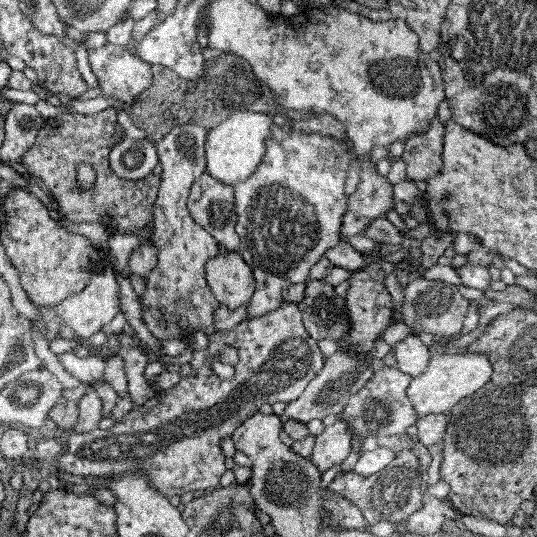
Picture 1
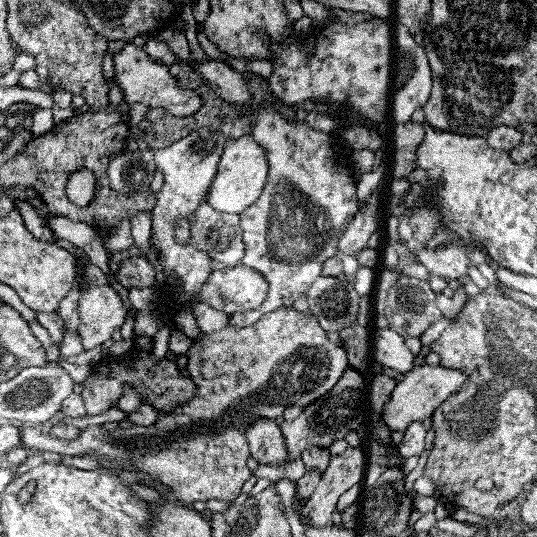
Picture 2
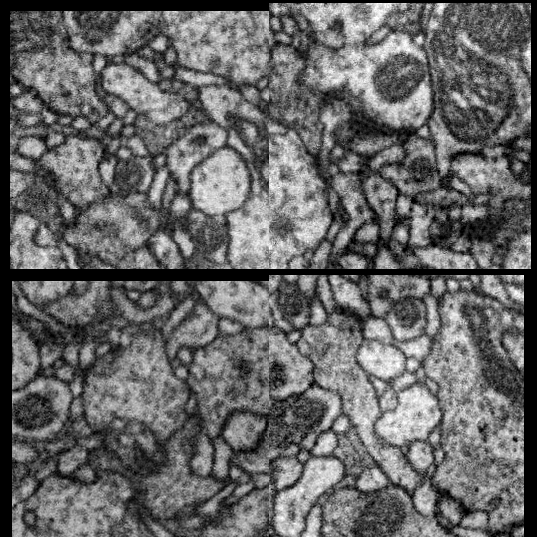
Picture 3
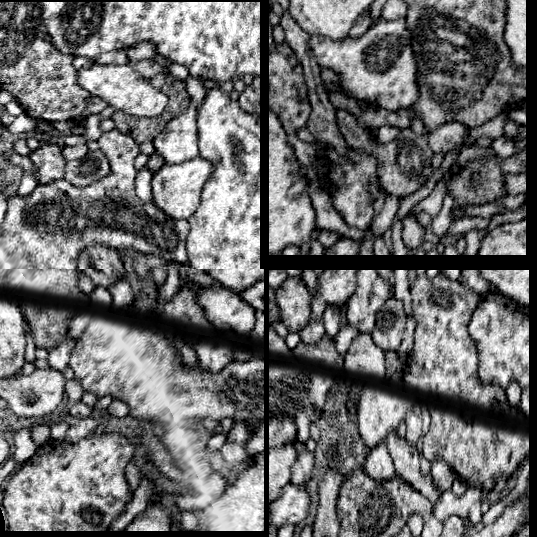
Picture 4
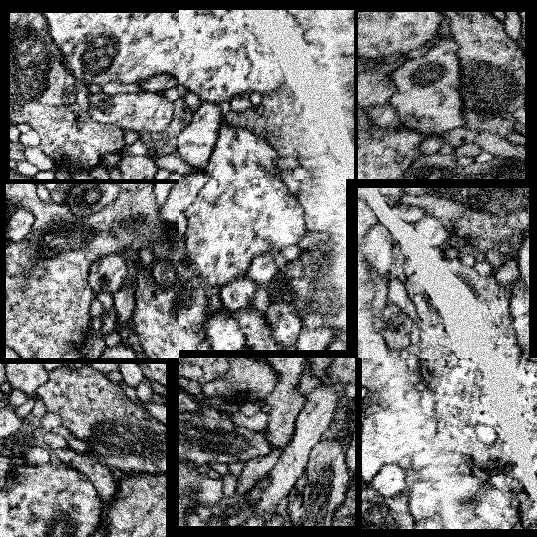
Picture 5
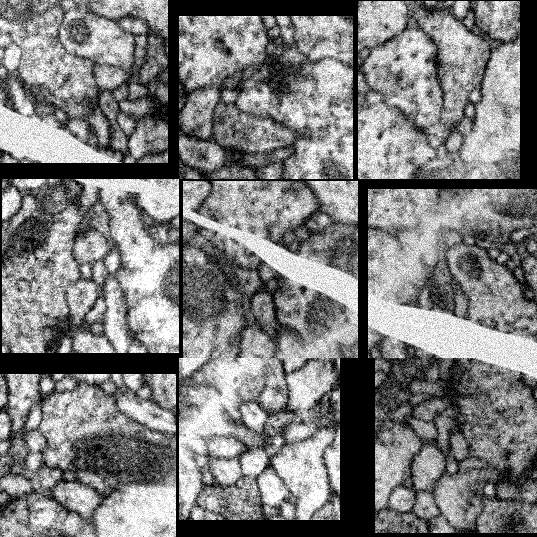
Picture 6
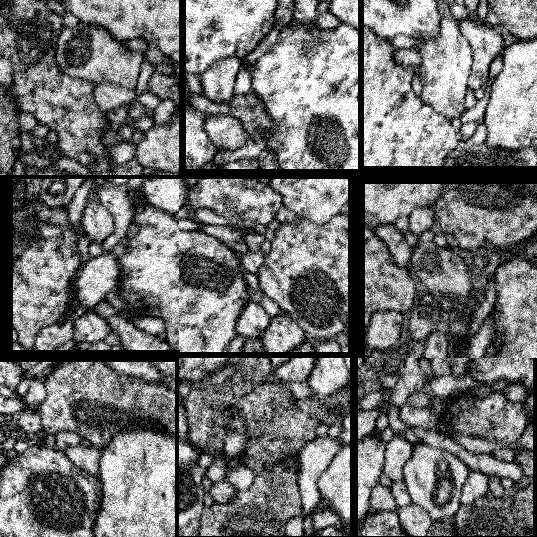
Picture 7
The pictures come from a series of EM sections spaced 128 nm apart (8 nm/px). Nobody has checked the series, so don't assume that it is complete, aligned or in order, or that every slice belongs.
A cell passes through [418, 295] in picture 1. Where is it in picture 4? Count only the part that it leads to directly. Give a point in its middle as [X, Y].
[390, 325]

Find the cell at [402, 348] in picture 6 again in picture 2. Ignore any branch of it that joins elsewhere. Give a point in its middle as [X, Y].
[385, 346]

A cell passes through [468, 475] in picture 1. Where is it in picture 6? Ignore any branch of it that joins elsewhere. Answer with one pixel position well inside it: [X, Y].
[498, 413]

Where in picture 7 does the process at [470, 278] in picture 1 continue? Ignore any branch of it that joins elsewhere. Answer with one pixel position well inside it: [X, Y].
[422, 218]

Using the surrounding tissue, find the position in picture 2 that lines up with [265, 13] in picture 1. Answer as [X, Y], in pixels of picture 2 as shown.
[285, 19]

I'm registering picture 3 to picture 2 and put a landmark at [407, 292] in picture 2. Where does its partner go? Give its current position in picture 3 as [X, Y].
[407, 302]

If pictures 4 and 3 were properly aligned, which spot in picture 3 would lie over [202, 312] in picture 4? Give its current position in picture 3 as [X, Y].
[231, 313]

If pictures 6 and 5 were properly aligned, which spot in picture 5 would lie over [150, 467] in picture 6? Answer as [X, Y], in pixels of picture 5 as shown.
[150, 451]

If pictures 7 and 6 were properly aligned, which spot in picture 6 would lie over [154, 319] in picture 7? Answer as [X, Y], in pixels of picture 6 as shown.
[134, 348]

